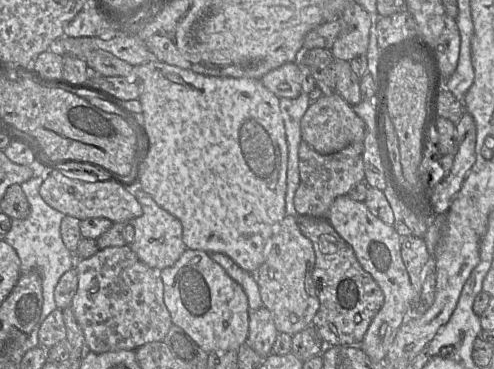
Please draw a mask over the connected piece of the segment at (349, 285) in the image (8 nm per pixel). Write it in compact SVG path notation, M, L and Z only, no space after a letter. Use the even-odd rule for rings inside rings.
M299 215L297 223L303 235L311 240L316 255L312 278L320 306L313 318L312 326L327 346L360 345L371 321L383 306L383 291L371 274L363 269L353 248L337 233L327 218Z

